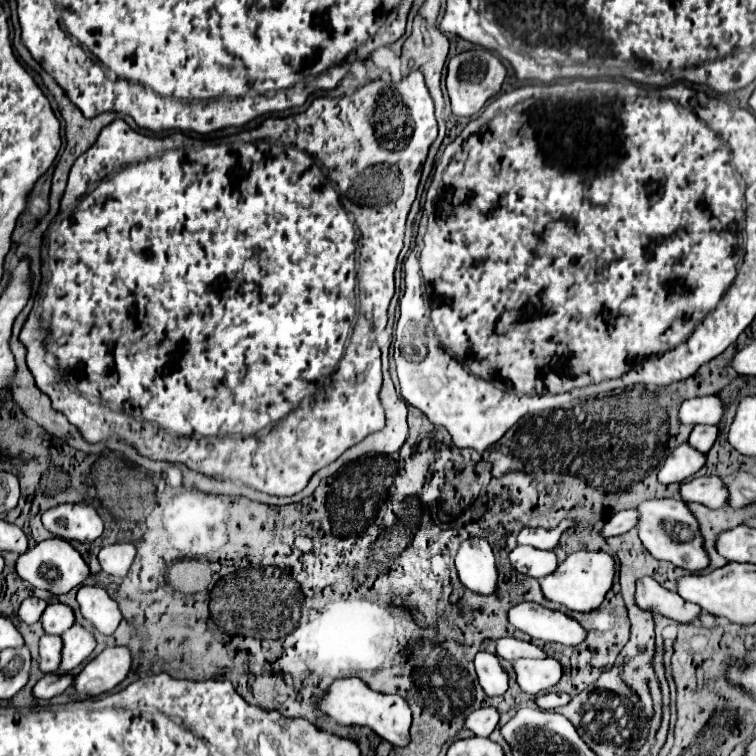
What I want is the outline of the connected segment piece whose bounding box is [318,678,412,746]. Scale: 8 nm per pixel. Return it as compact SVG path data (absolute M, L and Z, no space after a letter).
M344 678L332 682L330 690L318 700L318 708L342 724L368 726L394 746L406 746L410 742L408 730L412 724L412 710L408 702L396 694L380 694L360 678Z

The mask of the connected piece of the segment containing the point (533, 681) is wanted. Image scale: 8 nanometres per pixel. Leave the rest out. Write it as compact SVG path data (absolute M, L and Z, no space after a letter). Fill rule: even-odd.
M520 658L514 660L514 678L518 680L520 688L528 694L540 694L562 678L562 666L554 658L544 658L544 660L530 660L530 658Z

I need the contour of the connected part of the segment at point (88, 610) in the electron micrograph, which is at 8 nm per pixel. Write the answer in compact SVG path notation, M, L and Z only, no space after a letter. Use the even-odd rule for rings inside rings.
M82 586L78 590L78 604L82 616L102 634L110 636L118 628L122 614L118 602L108 596L102 586Z

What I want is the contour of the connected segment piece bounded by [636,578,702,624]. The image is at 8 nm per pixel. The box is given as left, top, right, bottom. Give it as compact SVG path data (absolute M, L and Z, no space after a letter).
M642 578L636 584L636 604L642 610L662 614L676 622L694 622L698 620L702 608L696 604L686 602L678 592L670 592L662 588L652 578Z

